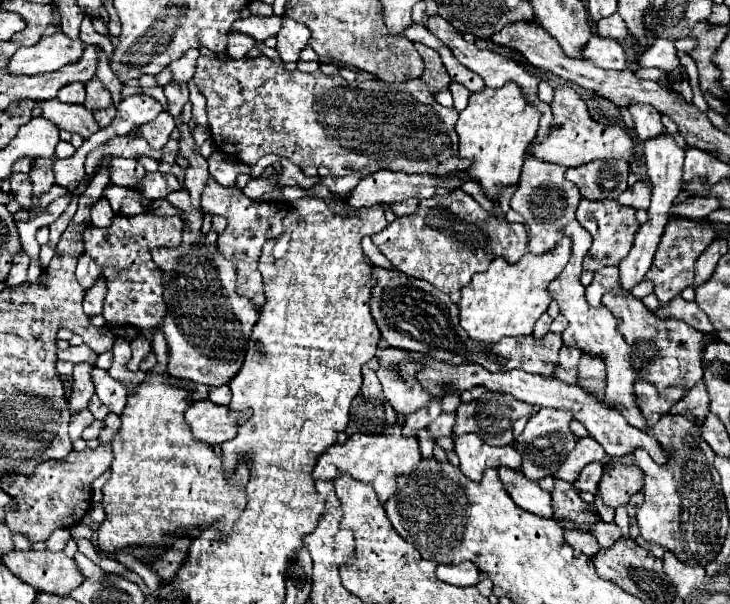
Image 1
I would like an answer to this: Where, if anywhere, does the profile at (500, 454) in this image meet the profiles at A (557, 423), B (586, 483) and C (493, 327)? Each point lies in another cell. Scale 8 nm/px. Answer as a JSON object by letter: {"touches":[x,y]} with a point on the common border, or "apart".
{"A":{"touches":[519,455]},"B":"apart","C":"apart"}

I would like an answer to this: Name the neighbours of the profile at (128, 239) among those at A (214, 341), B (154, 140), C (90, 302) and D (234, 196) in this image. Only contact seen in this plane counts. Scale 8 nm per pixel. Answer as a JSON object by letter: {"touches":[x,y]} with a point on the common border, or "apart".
{"A":{"touches":[162,271]},"B":"apart","C":{"touches":[105,291]},"D":"apart"}

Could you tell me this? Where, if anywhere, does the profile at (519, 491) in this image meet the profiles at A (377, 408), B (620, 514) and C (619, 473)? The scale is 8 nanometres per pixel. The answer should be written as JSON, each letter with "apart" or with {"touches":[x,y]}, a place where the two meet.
{"A":"apart","B":"apart","C":"apart"}

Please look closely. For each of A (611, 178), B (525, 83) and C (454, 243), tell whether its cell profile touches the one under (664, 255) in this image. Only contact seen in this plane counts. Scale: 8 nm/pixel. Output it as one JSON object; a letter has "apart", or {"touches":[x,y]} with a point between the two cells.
{"A":"apart","B":"apart","C":"apart"}

